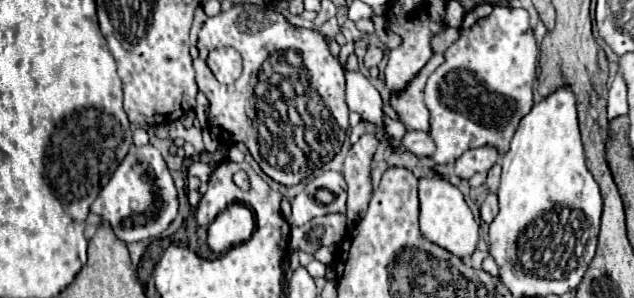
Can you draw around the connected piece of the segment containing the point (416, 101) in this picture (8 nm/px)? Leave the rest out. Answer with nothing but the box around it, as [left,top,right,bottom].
[390,54,444,132]

